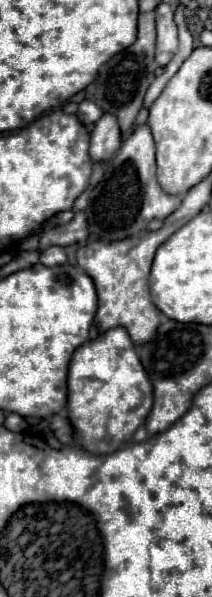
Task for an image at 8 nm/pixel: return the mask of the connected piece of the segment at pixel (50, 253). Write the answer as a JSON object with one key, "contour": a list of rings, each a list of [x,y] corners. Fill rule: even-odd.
{"contour":[[[47,247],[47,249],[41,253],[39,261],[41,261],[43,265],[53,267],[53,265],[65,263],[65,261],[67,261],[67,255],[65,255],[65,249],[63,249],[63,247]]]}

